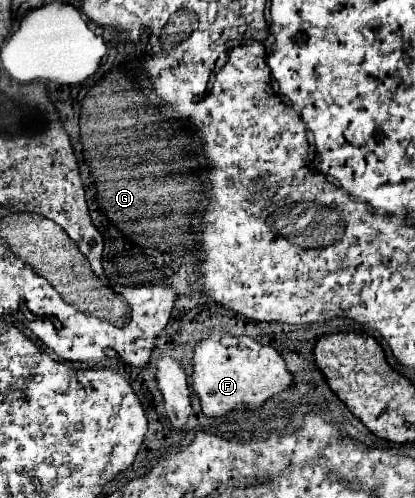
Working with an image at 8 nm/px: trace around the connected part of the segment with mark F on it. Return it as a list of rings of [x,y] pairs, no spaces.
[[[211,332],[209,338],[201,340],[193,348],[193,390],[201,400],[201,408],[205,416],[223,416],[233,408],[259,408],[267,398],[273,394],[279,394],[287,386],[293,384],[293,378],[289,370],[285,368],[285,360],[273,346],[263,346],[255,342],[249,336],[237,336],[237,344],[233,346],[223,346],[221,342],[221,332]]]

